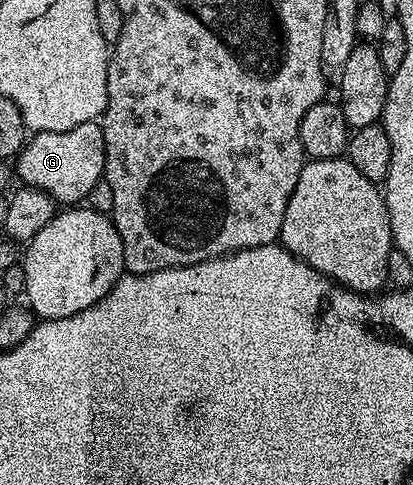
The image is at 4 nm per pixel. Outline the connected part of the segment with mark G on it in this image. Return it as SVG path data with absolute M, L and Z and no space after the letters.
M98 122L76 124L68 132L37 132L16 155L17 162L16 178L23 187L42 190L58 204L85 203L106 172L104 132Z

